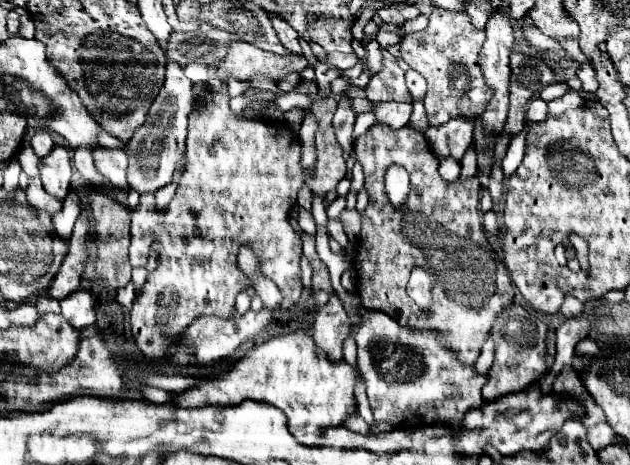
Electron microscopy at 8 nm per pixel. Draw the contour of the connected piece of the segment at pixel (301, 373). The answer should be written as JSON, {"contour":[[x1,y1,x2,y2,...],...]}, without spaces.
{"contour":[[295,331,269,339,225,373,205,381,197,389,181,393,177,405,239,405,247,399,271,403,287,415,289,431,301,445,319,447,319,437,325,429,341,427,351,415,357,415,355,379,355,369,347,361,331,361,329,355,315,345,309,331]]}

